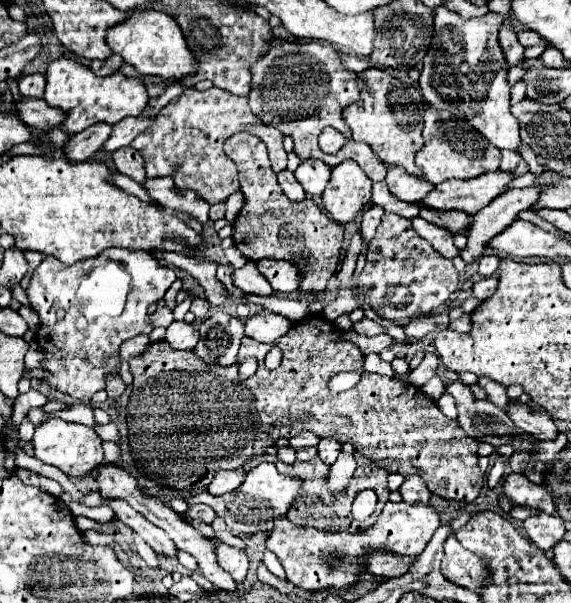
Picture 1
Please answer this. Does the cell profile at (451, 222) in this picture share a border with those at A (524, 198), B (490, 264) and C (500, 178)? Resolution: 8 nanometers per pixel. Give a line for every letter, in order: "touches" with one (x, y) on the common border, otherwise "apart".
A: touches (471, 224)
B: apart
C: touches (447, 210)

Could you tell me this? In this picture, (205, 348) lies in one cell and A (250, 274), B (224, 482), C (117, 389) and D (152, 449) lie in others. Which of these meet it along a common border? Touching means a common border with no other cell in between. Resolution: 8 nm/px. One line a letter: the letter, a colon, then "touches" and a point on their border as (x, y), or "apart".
A: apart
B: apart
C: apart
D: touches (212, 364)

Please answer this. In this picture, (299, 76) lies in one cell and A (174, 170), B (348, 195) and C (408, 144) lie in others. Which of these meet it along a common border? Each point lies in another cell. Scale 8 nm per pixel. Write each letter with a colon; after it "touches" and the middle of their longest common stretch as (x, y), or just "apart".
A: touches (261, 119)
B: touches (358, 165)
C: touches (350, 128)

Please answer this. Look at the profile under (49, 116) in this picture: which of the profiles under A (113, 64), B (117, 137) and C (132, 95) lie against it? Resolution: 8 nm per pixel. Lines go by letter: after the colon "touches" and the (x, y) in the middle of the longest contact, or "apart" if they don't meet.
A: apart
B: apart
C: touches (57, 108)

